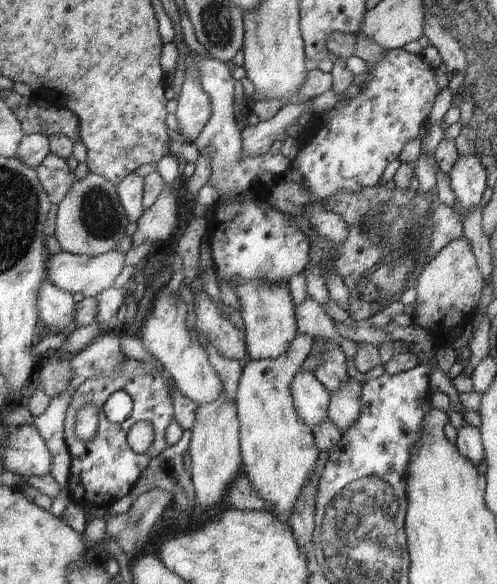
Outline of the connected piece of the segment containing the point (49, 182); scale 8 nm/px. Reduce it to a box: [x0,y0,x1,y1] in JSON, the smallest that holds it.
[35,152,75,204]

